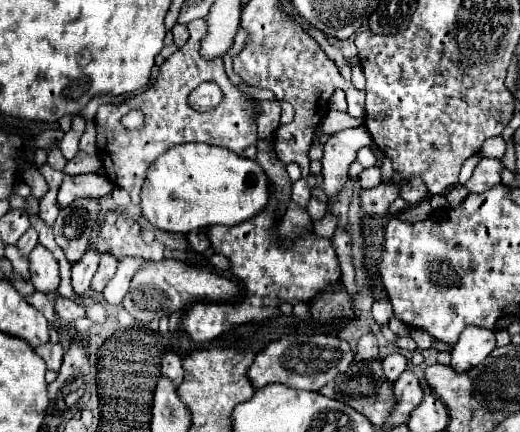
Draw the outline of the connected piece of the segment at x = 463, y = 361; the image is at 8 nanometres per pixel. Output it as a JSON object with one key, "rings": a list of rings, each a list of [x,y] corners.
{"rings":[[[468,327],[462,335],[460,341],[452,347],[452,363],[450,367],[456,373],[464,373],[490,355],[490,351],[496,347],[494,331],[490,329],[478,329],[478,327]]]}

